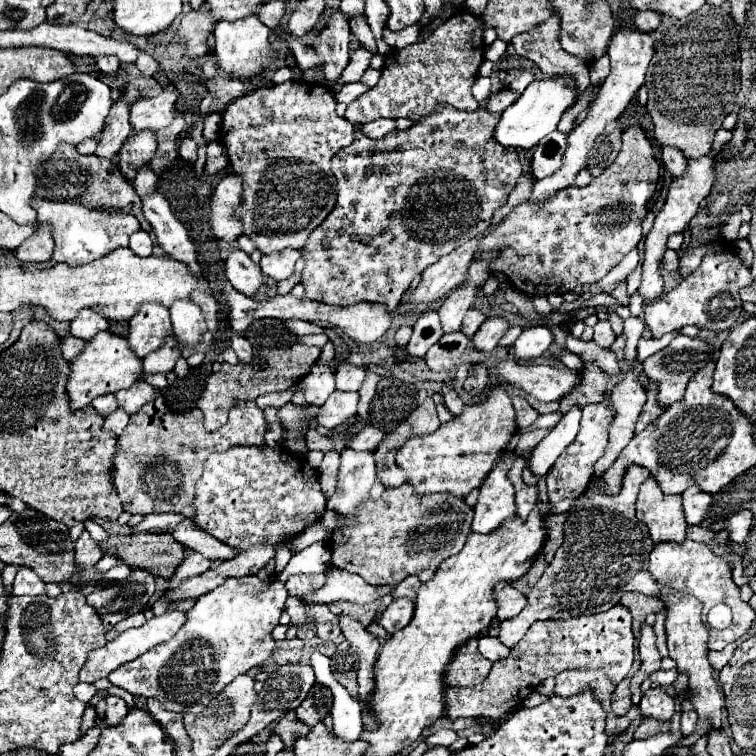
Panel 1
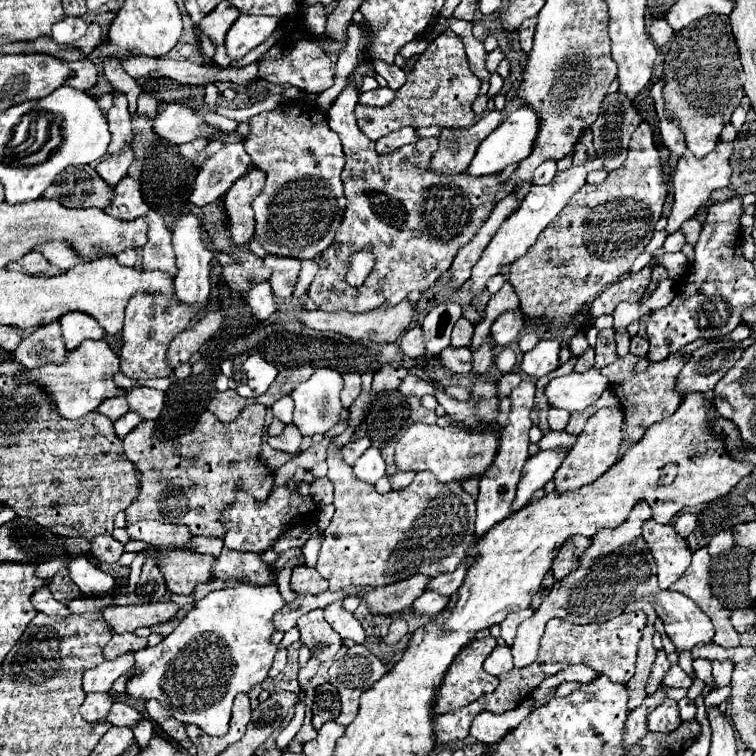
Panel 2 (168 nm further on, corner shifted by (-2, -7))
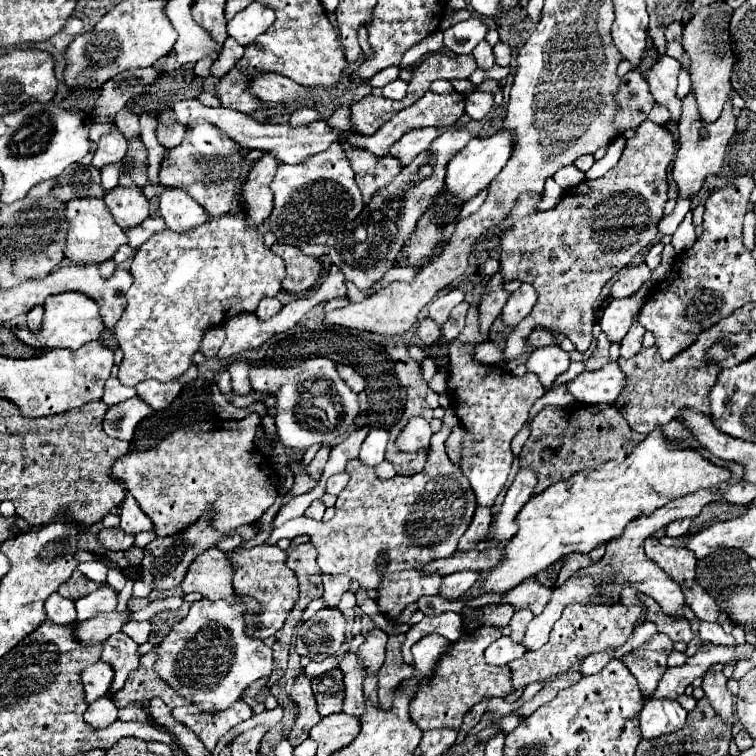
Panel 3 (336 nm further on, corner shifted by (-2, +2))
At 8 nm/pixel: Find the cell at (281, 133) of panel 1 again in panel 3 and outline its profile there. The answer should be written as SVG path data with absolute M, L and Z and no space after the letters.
M332 142L328 150L306 158L304 164L280 164L270 190L274 194L274 210L268 226L280 244L324 244L330 236L342 232L364 208L354 172L340 142Z

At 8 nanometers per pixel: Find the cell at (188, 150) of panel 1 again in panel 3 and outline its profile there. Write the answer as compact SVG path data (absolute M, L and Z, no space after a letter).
M168 124L168 126L158 126L158 130L156 130L156 136L158 136L158 142L164 146L164 148L174 148L174 146L178 146L180 142L182 142L182 138L184 138L184 134L186 134L186 126L182 126L182 124Z

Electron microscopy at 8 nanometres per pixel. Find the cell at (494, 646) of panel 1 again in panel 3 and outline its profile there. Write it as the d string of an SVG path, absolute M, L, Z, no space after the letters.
M502 636L498 638L496 642L492 642L488 648L486 648L486 654L484 654L484 660L488 664L496 664L496 666L504 666L508 662L512 662L514 658L520 658L524 654L524 648L516 642L512 642L508 636Z

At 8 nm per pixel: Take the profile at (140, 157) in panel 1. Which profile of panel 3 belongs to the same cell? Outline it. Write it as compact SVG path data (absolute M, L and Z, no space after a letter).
M116 186L104 196L104 202L120 228L138 226L150 214L150 200L138 186Z

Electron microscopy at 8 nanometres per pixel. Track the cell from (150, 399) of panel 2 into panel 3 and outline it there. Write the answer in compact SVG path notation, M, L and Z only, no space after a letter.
M144 380L140 384L134 386L138 396L150 404L154 410L162 410L166 406L172 404L172 400L178 396L180 392L180 384L178 382L156 382L156 380Z

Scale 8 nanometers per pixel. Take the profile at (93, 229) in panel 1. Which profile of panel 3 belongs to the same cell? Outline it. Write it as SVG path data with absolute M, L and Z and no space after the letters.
M148 216L140 226L134 226L132 230L124 230L124 232L126 232L126 236L128 236L128 244L136 250L136 248L140 248L154 232L160 232L160 230L164 230L164 228L166 228L166 224L164 224L162 218L152 218L152 216Z

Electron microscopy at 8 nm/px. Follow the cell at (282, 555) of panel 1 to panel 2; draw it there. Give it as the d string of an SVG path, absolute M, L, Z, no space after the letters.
M240 583L230 589L208 593L186 613L186 617L168 637L164 637L156 647L146 647L134 655L140 671L126 685L128 695L144 701L156 699L182 723L196 723L208 735L222 737L228 731L234 697L238 693L248 693L268 675L276 655L276 645L270 641L270 635L274 633L272 617L282 605L284 599L278 591L278 585L256 587L250 583Z

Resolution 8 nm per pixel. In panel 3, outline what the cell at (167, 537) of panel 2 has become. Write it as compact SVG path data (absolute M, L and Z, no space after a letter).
M126 494L124 502L122 502L122 522L120 522L120 528L128 534L138 534L138 532L146 532L146 530L152 530L152 522L150 518L140 510L138 502L134 500L132 494Z

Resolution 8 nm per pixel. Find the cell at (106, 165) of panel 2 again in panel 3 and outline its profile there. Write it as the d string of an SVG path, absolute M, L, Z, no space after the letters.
M114 162L102 168L102 186L104 190L112 190L112 186L118 186L118 176L122 170L122 162Z

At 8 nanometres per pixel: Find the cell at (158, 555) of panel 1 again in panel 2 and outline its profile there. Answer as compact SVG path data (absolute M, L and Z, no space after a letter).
M170 551L160 553L160 571L164 573L170 593L190 595L196 585L214 579L214 557L192 551Z

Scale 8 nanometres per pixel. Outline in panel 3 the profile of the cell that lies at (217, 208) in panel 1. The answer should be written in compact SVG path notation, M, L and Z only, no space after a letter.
M264 154L260 160L254 162L244 186L242 186L242 204L248 222L262 224L272 212L272 192L268 188L270 180L274 178L278 160L270 154Z

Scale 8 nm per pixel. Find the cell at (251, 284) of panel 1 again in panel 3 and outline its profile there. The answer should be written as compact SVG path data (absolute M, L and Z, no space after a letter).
M262 298L260 304L258 304L258 308L256 308L256 316L262 318L262 320L272 318L274 314L280 312L280 308L282 308L282 304L280 304L278 298Z

